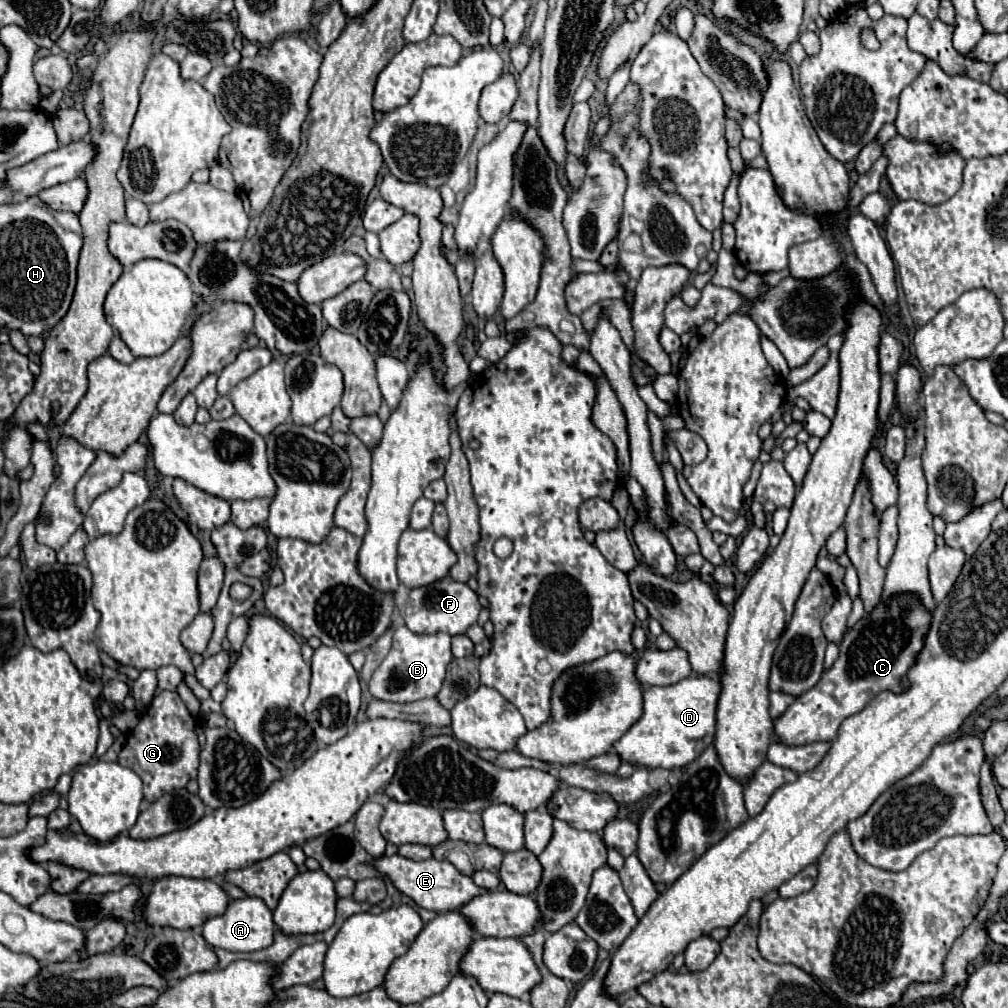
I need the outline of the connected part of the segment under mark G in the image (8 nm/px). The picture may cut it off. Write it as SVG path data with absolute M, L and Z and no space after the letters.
M162 691L150 703L140 723L128 735L126 745L118 755L118 763L136 771L144 783L144 799L154 801L172 789L184 789L198 773L198 719L186 709L176 691Z

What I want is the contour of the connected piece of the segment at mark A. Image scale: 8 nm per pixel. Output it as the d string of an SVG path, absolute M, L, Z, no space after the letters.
M244 897L228 903L228 909L220 917L212 917L202 927L202 937L212 947L222 947L228 951L258 951L272 943L274 921L272 911L258 897Z

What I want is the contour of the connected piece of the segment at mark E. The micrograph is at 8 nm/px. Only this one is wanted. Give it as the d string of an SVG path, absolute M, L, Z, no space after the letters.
M382 855L378 859L372 859L372 867L384 877L388 877L394 883L394 887L400 893L408 895L418 907L424 907L430 911L456 911L460 905L470 901L474 895L480 895L486 891L486 889L476 887L470 877L460 875L452 863L436 861L434 857L426 861L412 861L400 855L392 855L392 857Z

